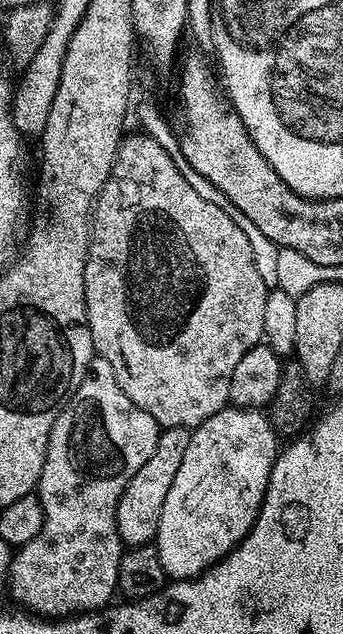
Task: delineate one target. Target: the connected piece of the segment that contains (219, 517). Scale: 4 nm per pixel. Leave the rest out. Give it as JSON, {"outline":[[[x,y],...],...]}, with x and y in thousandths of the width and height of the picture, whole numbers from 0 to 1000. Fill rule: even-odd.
{"outline":[[[656,644],[560,678],[519,751],[507,751],[507,763],[496,763],[496,776],[472,793],[472,820],[461,820],[449,856],[461,883],[472,883],[472,896],[493,913],[574,912],[627,886],[644,886],[720,845],[770,793],[770,778],[781,773],[787,744],[810,715],[805,697],[810,686],[778,651],[758,644]]]}

